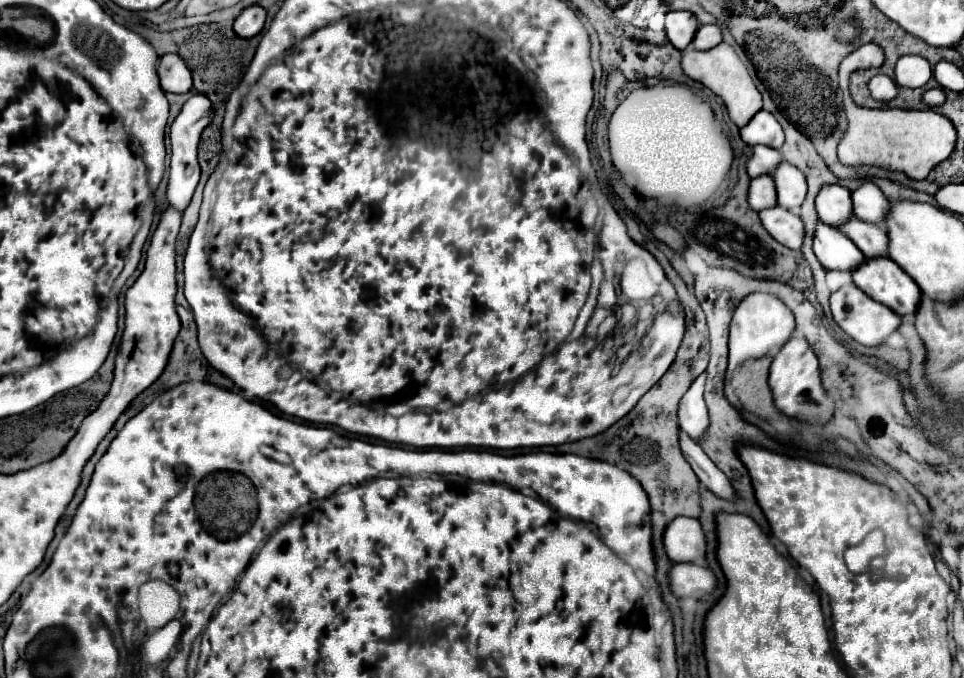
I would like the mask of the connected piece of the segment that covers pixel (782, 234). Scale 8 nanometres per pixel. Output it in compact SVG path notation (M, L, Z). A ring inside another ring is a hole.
M773 206L767 210L759 212L759 218L763 222L763 226L767 228L767 232L771 232L771 236L775 240L779 240L779 244L799 250L803 244L803 222L799 220L799 216L791 214L789 210L783 210L781 206Z

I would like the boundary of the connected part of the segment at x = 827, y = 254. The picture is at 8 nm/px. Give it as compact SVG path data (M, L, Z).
M819 220L815 238L813 238L813 252L819 258L819 262L827 270L853 270L859 266L859 262L865 260L865 256L859 252L851 240L837 228L829 226Z

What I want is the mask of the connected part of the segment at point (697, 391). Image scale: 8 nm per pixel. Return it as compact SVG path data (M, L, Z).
M705 372L697 376L689 386L689 390L683 394L683 400L679 400L679 412L677 412L679 428L687 432L693 440L697 440L707 430L707 424L709 424L707 406L703 400L705 378L707 378Z

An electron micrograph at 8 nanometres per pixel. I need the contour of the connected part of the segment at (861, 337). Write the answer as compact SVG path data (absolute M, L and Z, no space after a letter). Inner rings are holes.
M855 284L839 288L835 294L831 294L831 312L839 328L849 334L855 342L863 346L877 346L881 344L891 332L895 332L901 324L901 316L895 314L891 308L887 308L881 302L875 302L865 292L861 292Z

